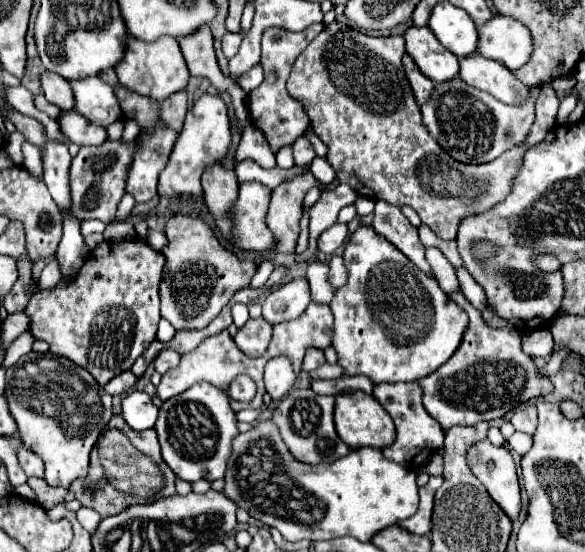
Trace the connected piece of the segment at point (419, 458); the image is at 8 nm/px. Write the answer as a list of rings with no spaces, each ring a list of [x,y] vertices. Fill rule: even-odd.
[[[405,382],[405,384],[377,384],[373,390],[373,396],[379,400],[379,404],[389,412],[397,426],[397,440],[395,444],[387,446],[383,450],[385,458],[409,468],[409,470],[419,470],[431,456],[443,446],[443,436],[445,432],[441,426],[423,410],[421,404],[421,386],[417,382]]]

